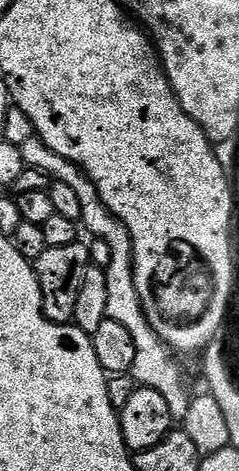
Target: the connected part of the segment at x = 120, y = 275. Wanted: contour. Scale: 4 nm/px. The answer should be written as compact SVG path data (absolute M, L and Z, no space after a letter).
M115 262L109 264L106 269L108 278L108 310L107 320L120 322L132 334L136 341L136 362L132 366L129 375L134 377L134 381L139 386L156 390L156 394L161 394L164 402L168 402L170 419L174 422L182 422L188 414L189 404L192 399L192 391L186 385L186 376L182 373L182 368L178 365L179 357L174 349L168 347L166 343L156 334L156 330L148 322L148 318L142 309L140 294L136 294L136 282L134 281L133 263Z

